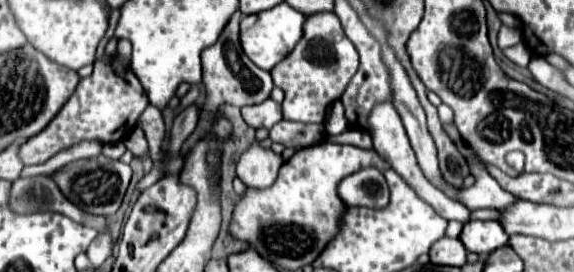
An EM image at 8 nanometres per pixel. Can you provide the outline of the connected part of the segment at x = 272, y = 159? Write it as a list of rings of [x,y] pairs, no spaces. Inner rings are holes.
[[[252,144],[240,156],[236,172],[248,188],[268,188],[274,184],[282,162],[282,156],[274,154],[272,150],[266,150],[260,144]]]

